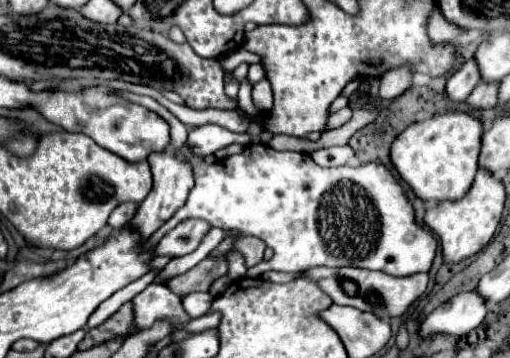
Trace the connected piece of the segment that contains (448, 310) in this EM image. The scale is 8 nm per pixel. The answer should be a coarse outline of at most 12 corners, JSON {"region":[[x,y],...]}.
{"region":[[459,293],[421,323],[419,337],[467,335],[485,319],[477,293]]}

